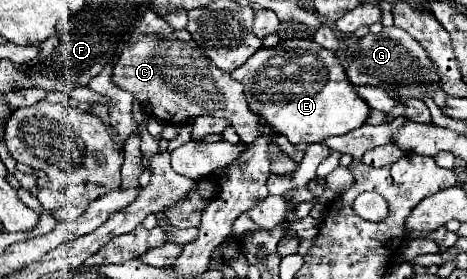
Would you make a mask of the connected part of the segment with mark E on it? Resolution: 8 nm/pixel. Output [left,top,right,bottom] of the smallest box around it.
[232,39,372,145]

